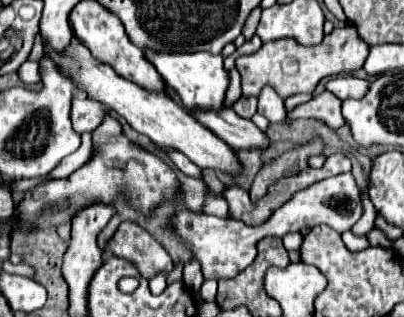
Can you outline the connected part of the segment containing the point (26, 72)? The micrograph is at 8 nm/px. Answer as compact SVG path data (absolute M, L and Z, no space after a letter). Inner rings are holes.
M26 60L20 68L18 68L18 76L24 84L34 84L40 80L38 76L38 62L32 62L32 60Z

